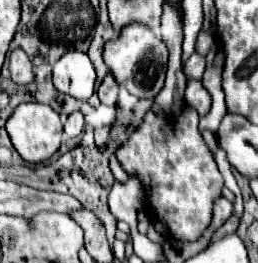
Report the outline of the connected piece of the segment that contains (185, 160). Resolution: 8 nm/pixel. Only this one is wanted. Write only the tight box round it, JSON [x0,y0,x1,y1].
[117,109,223,239]

